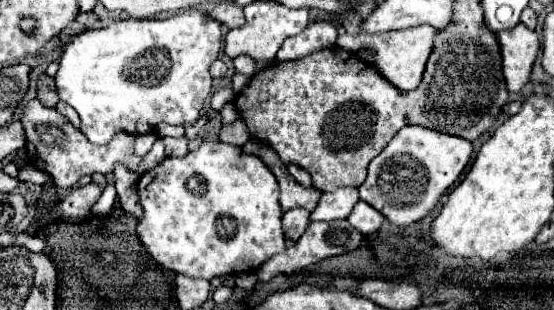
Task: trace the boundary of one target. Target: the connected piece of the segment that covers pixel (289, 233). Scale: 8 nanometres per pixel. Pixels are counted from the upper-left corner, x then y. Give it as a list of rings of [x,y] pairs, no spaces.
[[[292,208],[290,212],[282,214],[282,228],[288,240],[298,240],[302,236],[302,232],[306,230],[308,222],[310,222],[310,212],[306,208]]]

